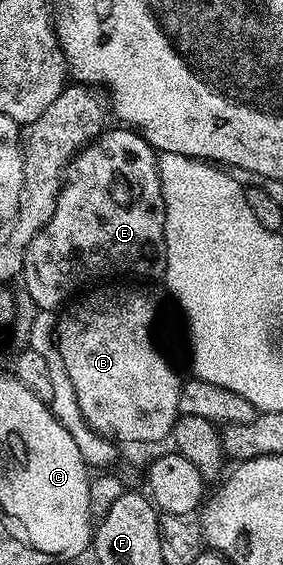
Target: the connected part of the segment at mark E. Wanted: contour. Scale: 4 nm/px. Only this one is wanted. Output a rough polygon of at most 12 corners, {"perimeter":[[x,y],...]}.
{"perimeter":[[105,129],[26,248],[36,310],[163,279],[157,151]]}

